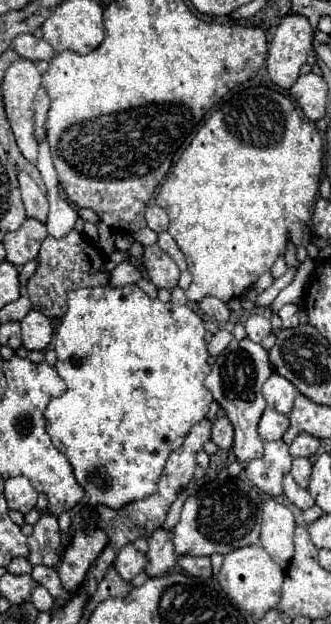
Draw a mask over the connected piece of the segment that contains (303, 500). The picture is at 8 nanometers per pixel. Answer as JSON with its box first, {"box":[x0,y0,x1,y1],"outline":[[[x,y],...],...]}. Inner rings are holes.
{"box":[284,474,314,510],"outline":[[[290,474],[284,476],[284,494],[286,494],[286,498],[288,498],[294,506],[298,506],[300,510],[306,510],[306,508],[314,506],[314,498],[308,494],[308,490],[300,488]]]}

